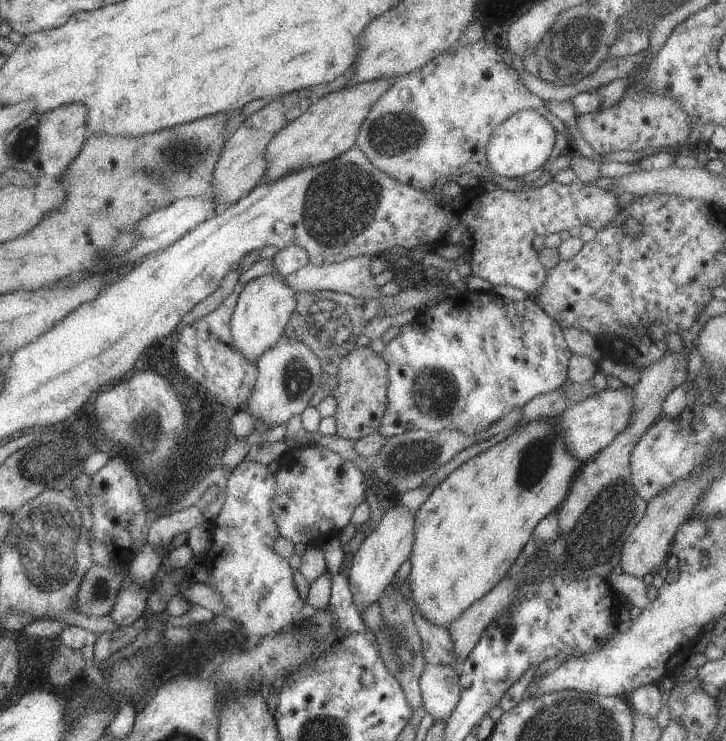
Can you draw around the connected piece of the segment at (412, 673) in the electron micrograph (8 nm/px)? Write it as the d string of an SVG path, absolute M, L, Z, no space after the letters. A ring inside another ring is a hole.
M393 589L388 596L378 598L380 604L380 613L384 622L384 627L372 636L378 644L378 651L382 658L383 664L387 670L394 676L404 694L407 704L412 711L422 706L422 696L418 685L418 676L423 668L424 656L420 647L420 638L417 634L411 611L407 604L406 598L401 596L397 590Z

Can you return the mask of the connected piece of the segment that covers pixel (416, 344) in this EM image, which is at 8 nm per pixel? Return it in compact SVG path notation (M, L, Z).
M465 290L455 298L419 310L411 322L398 328L398 334L384 346L381 353L388 370L388 403L375 433L385 439L417 429L445 429L466 435L486 431L507 412L565 383L568 360L572 354L567 349L561 329L537 303L527 298L513 301L492 290Z

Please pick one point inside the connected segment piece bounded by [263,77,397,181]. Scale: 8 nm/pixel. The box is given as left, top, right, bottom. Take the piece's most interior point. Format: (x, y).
(329, 127)

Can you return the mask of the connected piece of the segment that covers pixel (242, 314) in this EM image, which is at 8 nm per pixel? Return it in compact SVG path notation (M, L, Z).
M270 273L250 279L243 285L229 319L230 333L235 348L247 360L256 358L273 346L282 336L285 325L296 305L296 293L279 275Z

